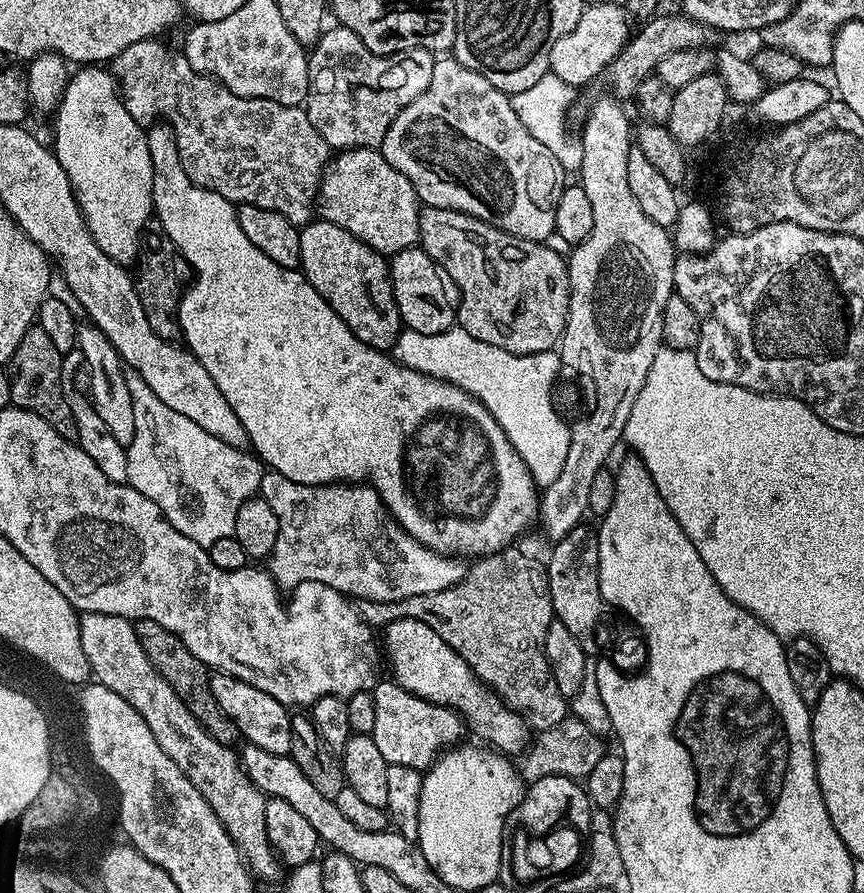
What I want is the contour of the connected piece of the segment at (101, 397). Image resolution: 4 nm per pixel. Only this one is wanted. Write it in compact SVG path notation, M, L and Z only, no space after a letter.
M91 322L81 323L77 327L76 343L86 372L88 368L87 391L94 410L98 410L98 418L102 418L102 423L109 428L110 434L114 434L120 444L127 446L134 439L134 417L133 403L130 402L130 391L124 377L126 365L120 359L118 350L114 350L114 346L106 338L106 334L102 334L102 330L98 330Z

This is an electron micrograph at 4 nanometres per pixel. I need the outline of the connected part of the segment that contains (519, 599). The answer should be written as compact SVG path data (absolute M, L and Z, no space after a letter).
M509 546L493 552L475 561L473 568L464 573L464 579L446 590L434 594L422 594L414 598L402 598L394 602L374 602L373 600L356 600L356 612L374 630L383 630L390 622L398 618L412 618L426 622L446 646L450 646L470 666L483 684L487 684L510 708L515 708L520 717L528 723L529 729L543 730L558 726L569 715L570 704L558 690L554 674L546 662L546 630L550 630L552 603L548 585L548 569L532 556L519 552L516 546Z

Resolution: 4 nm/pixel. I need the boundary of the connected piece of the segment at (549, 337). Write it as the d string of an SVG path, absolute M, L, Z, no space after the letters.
M424 206L420 210L420 239L418 244L426 254L430 254L430 258L434 258L434 262L438 262L438 266L442 266L442 270L446 270L446 274L450 274L450 278L456 284L456 289L460 291L460 304L456 308L456 318L459 327L464 328L466 334L470 334L470 338L478 338L478 342L490 342L490 346L510 350L510 354L518 354L519 356L550 352L559 345L560 335L564 333L566 318L568 317L568 266L565 257L563 255L560 257L554 249L547 248L549 246L547 243L512 236L509 232L498 230L494 226L490 226L470 214L462 214L458 210Z

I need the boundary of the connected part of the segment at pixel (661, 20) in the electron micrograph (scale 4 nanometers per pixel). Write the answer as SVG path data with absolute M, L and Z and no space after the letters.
M657 14L651 20L645 20L639 25L640 33L633 35L624 49L612 59L606 69L608 84L617 97L635 97L638 86L650 75L655 73L658 62L666 58L666 54L674 54L674 50L688 50L715 45L718 38L716 29L706 26L702 22L694 22L683 15L663 16Z

